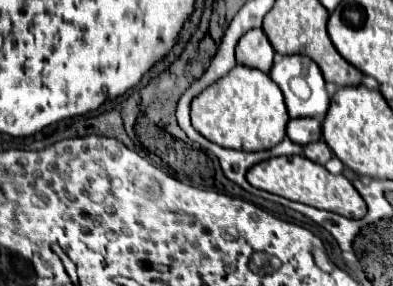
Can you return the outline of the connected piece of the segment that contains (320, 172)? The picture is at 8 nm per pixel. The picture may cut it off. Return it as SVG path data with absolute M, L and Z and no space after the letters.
M277 156L265 162L255 164L249 172L247 172L247 180L251 182L251 186L289 198L289 200L297 200L301 204L309 204L321 210L329 210L341 216L349 216L349 218L363 218L367 214L367 206L363 202L363 198L359 196L359 192L355 190L355 186L343 176L335 176L331 174L325 166L311 162L309 158L303 156Z

